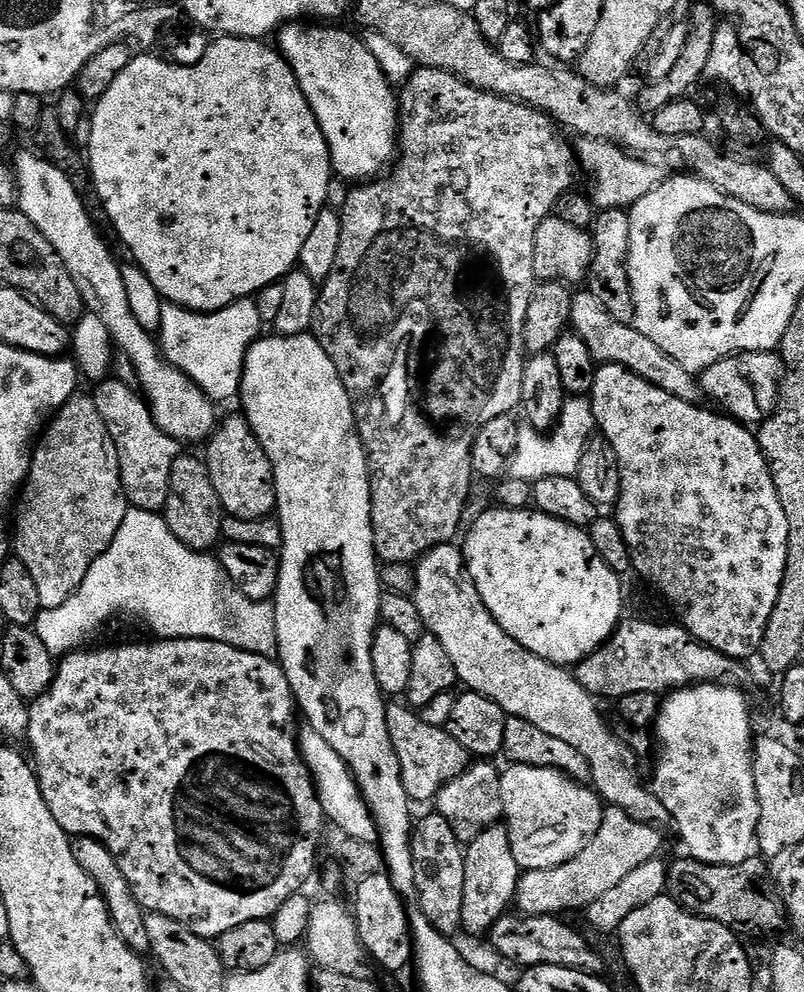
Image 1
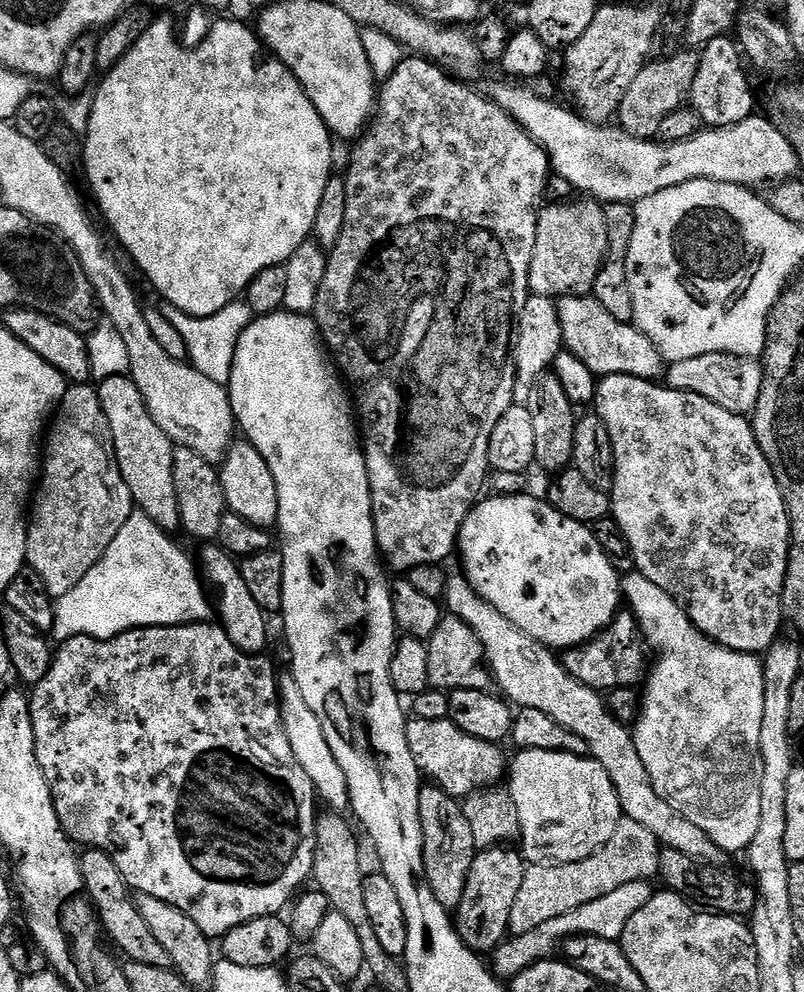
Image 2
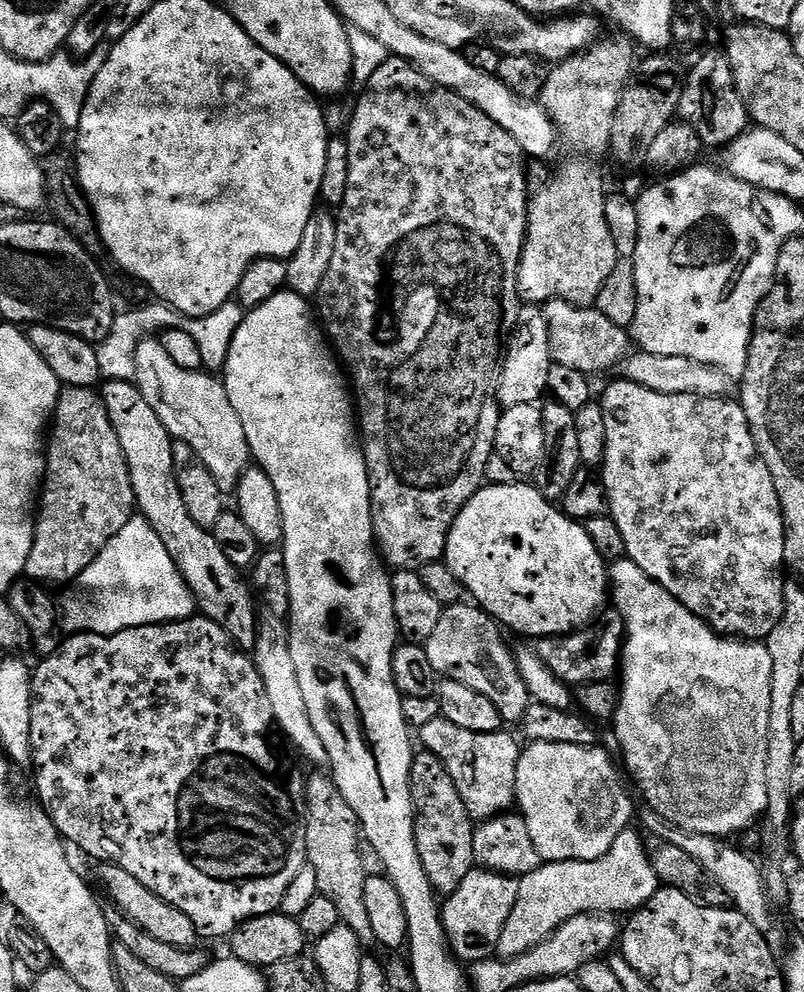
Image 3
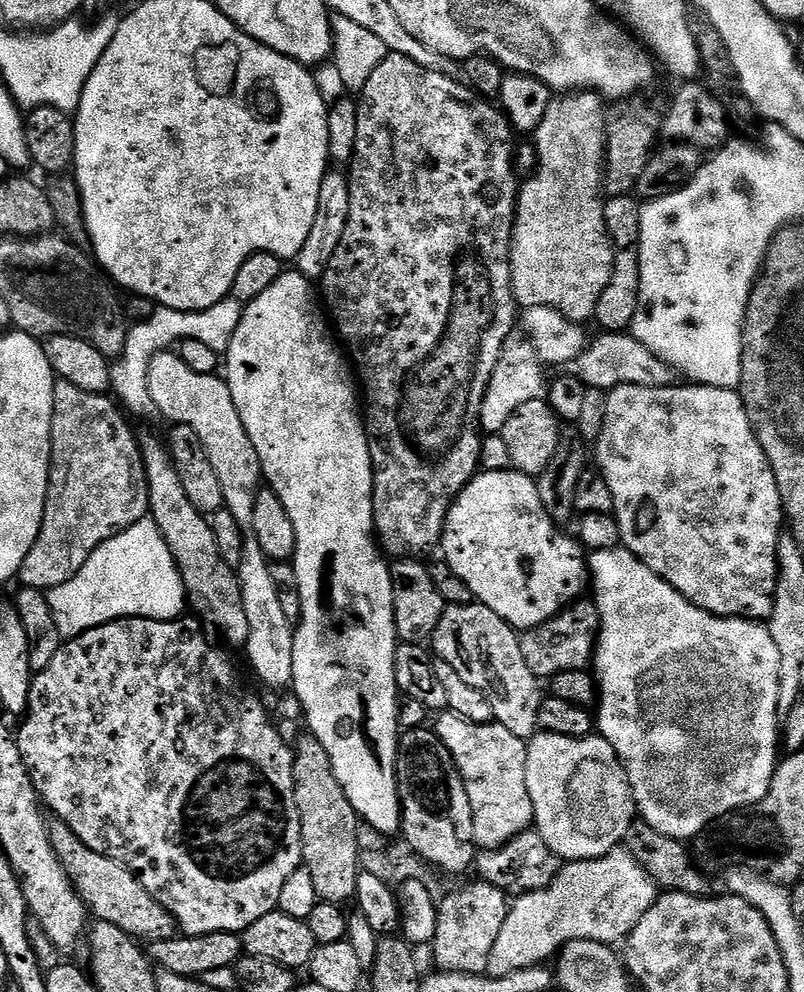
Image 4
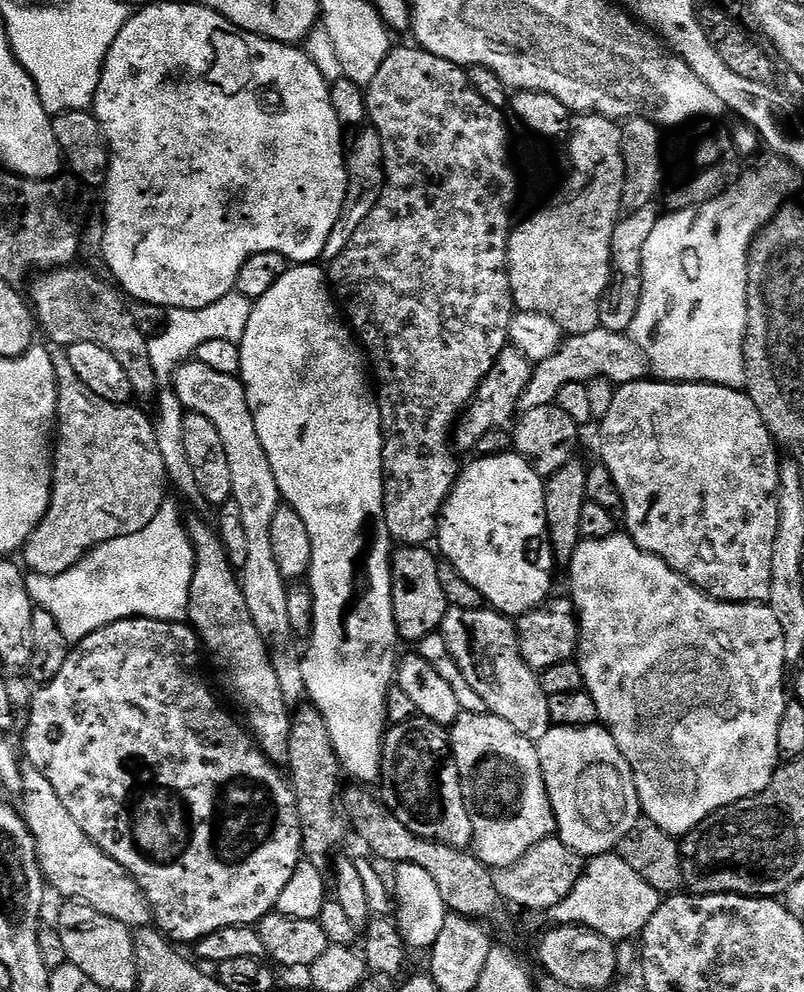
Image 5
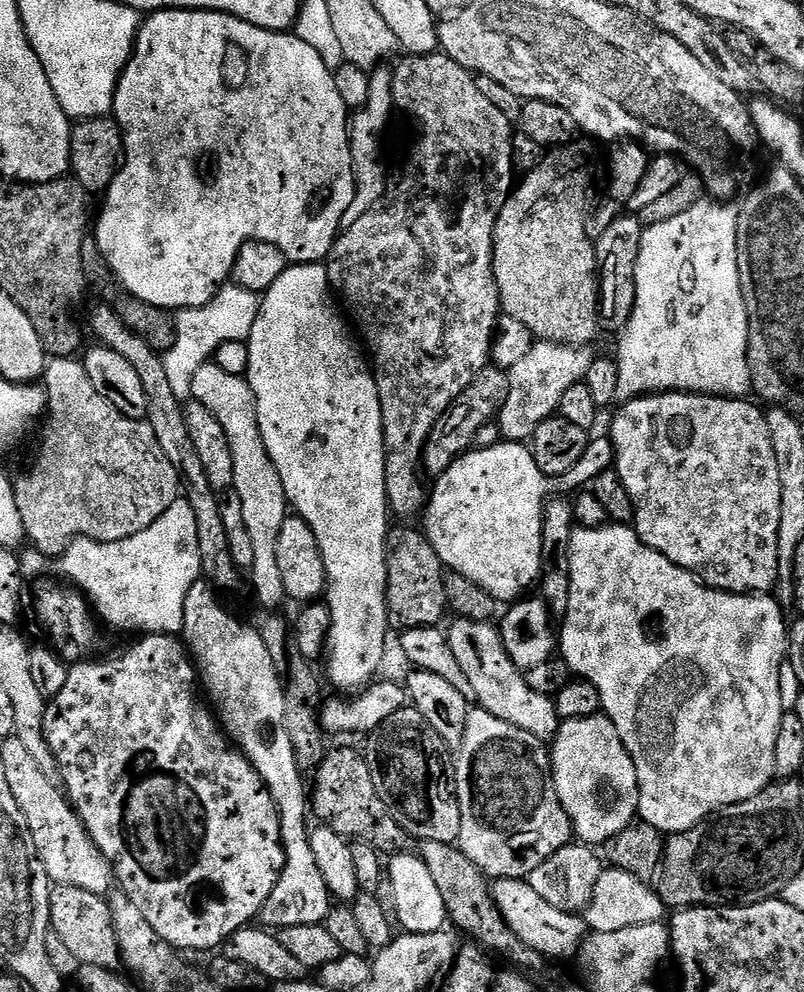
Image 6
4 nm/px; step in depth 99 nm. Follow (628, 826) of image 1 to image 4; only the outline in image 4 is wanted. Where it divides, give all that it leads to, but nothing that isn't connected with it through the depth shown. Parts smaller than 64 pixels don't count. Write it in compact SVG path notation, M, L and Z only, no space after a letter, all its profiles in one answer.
M621 846L596 860L573 860L561 867L550 886L511 901L506 922L490 949L487 975L505 976L551 961L569 940L593 940L613 946L627 941L642 914L658 895L652 879Z

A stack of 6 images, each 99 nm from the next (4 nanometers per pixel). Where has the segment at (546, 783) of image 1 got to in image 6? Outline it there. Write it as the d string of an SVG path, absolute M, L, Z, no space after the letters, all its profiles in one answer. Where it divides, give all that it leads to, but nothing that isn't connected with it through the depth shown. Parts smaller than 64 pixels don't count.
M603 714L561 723L555 740L550 744L550 783L572 820L575 839L589 846L607 844L610 838L614 838L614 834L626 830L626 826L637 819L640 811L638 774L634 770L634 762L622 738L618 738L614 722L610 722L610 718Z

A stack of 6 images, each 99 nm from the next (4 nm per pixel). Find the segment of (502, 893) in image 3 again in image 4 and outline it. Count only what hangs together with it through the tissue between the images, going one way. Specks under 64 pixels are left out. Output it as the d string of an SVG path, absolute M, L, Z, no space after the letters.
M483 882L468 884L457 892L452 892L437 907L437 932L434 934L430 950L436 959L435 967L441 972L461 972L462 974L487 973L490 949L502 931L502 922L510 907L509 897L501 888Z

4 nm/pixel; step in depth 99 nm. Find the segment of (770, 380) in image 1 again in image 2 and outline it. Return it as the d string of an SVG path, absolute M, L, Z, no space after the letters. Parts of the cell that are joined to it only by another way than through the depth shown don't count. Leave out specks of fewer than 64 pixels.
M725 352L698 354L698 358L671 362L666 368L667 387L690 394L702 394L702 398L710 398L710 402L718 402L722 410L730 410L739 416L748 416L756 409L758 396L762 394L763 381L764 365L759 359Z

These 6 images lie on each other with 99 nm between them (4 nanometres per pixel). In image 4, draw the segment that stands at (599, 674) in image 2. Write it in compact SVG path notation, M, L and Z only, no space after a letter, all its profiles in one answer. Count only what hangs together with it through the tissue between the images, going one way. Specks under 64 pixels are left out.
M581 598L575 604L561 608L557 616L542 622L542 626L523 629L520 636L522 658L526 658L526 666L530 666L530 670L537 678L551 678L568 670L585 670L593 663L596 655L596 638L599 634L600 615L596 609L595 599Z

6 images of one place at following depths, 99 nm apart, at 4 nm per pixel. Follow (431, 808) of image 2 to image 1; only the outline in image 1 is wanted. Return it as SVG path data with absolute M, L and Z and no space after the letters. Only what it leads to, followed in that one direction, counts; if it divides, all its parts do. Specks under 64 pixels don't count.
M439 814L431 815L424 816L421 820L419 817L412 834L412 853L414 854L418 908L440 929L443 936L452 938L455 937L455 932L459 933L462 928L462 894L466 890L466 862L464 861L466 848L462 841L454 834L450 822L446 822L444 816Z

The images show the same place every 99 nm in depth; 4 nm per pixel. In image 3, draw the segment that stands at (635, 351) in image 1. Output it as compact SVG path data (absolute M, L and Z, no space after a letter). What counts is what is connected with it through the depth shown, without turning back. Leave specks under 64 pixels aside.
M547 300L542 307L546 326L550 330L550 350L553 364L574 366L574 370L595 374L595 372L604 372L607 368L615 369L620 361L629 355L629 329L614 326L614 322L610 322L610 318L606 318L606 314L602 314L595 306L577 306L565 300Z

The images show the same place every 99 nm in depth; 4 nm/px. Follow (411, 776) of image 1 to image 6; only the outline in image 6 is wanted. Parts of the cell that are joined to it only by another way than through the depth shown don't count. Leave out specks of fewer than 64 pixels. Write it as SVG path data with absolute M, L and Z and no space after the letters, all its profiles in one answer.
M473 707L466 720L466 734L454 756L454 787L460 803L462 830L458 847L493 881L523 880L546 858L573 843L572 820L550 783L550 748L545 741L510 726L485 708Z

